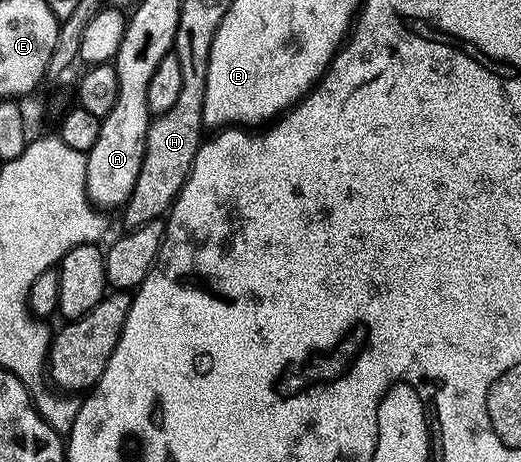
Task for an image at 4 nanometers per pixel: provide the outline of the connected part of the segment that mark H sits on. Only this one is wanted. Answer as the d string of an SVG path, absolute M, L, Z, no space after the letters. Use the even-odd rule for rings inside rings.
M188 70L185 74L185 86L181 89L181 99L177 101L177 106L173 106L169 114L152 119L145 150L145 162L141 166L141 178L137 178L137 186L129 198L127 207L121 212L128 229L149 226L149 222L164 219L177 202L193 170L193 162L205 140L203 107L205 106L206 89L206 71Z

